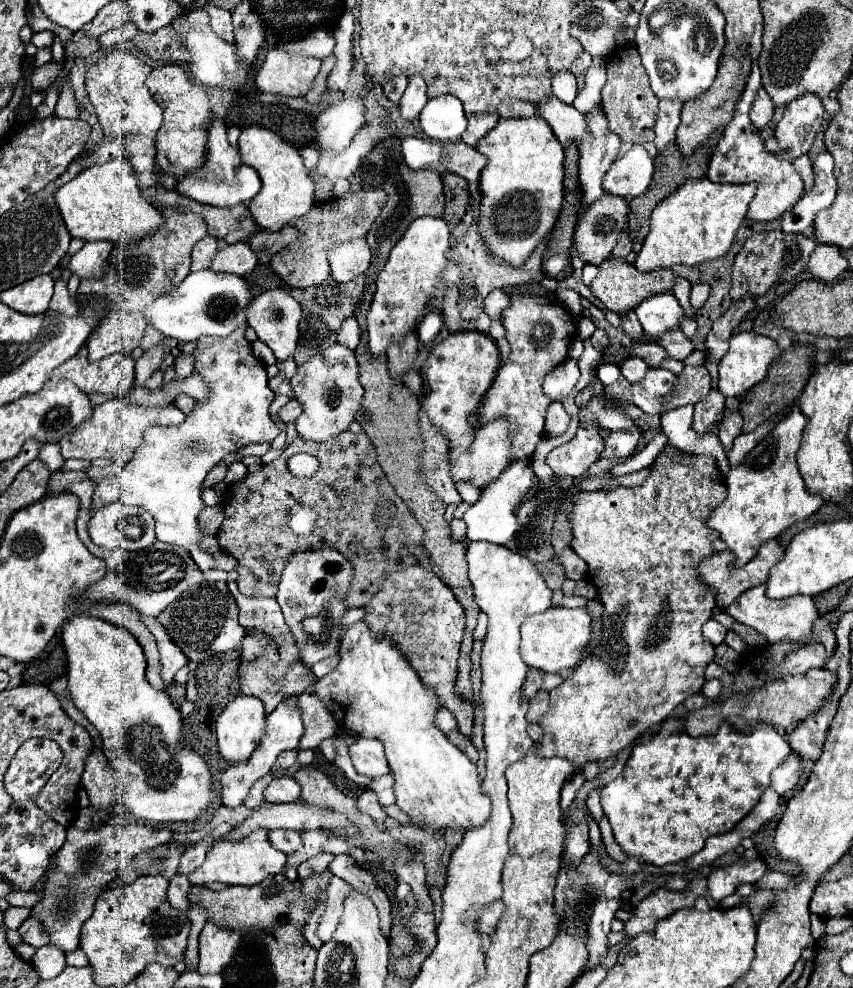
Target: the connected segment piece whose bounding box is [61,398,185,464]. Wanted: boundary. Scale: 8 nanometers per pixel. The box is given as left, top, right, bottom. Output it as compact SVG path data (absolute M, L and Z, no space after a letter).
M111 398L99 406L93 408L91 420L81 424L81 428L75 428L65 440L61 440L61 456L63 458L83 458L83 460L95 460L95 458L109 458L119 460L123 464L131 462L135 456L135 450L143 442L143 432L151 424L167 424L177 426L185 420L185 414L177 406L133 406L123 402L121 398Z

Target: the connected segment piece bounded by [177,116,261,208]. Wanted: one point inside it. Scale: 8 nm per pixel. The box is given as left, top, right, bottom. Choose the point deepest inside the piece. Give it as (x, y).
(223, 181)

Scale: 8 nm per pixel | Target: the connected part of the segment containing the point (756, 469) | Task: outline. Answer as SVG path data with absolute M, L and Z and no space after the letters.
M797 406L773 428L773 432L749 452L739 464L731 466L727 474L727 498L709 514L707 526L721 534L721 540L733 552L731 566L745 566L767 540L777 538L793 522L817 512L823 504L819 494L811 494L797 470L795 454L801 444L801 432L807 420Z

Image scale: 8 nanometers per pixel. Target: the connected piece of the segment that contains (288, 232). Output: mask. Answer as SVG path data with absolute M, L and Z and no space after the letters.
M285 226L277 232L259 230L257 234L251 236L249 246L255 252L255 256L259 258L259 262L267 264L273 254L277 254L281 248L285 248L287 244L291 244L295 240L297 240L297 230L293 226Z

